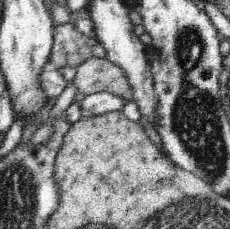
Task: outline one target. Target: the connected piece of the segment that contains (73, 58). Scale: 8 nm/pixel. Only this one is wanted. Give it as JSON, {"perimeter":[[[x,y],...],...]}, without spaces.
{"perimeter":[[[73,19],[64,25],[56,25],[55,47],[48,59],[47,67],[51,70],[64,67],[78,68],[89,58],[105,58],[105,50],[97,39],[86,37],[76,29]]]}

